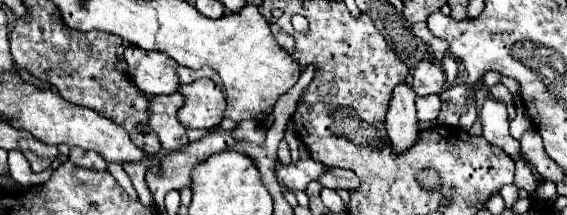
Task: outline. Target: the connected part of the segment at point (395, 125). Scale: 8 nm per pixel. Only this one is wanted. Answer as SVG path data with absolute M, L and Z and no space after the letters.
M398 85L386 113L385 128L394 147L394 155L402 155L418 141L418 117L414 107L416 93L410 87Z

